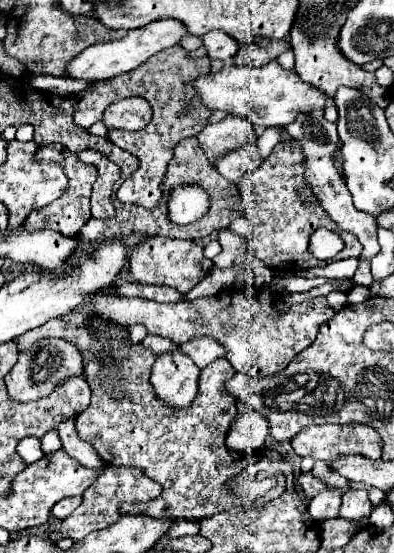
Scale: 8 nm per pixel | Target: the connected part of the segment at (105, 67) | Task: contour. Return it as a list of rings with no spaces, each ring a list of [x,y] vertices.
[[[157,20],[149,26],[143,28],[135,28],[129,30],[125,38],[121,40],[111,40],[111,42],[101,42],[101,44],[93,44],[89,48],[85,48],[83,52],[79,52],[67,66],[65,66],[65,74],[67,78],[73,80],[87,80],[87,82],[97,82],[97,80],[107,80],[119,74],[125,74],[137,66],[141,66],[145,60],[149,60],[153,54],[171,48],[175,44],[179,44],[179,40],[187,34],[187,30],[183,28],[181,22],[177,20]]]

